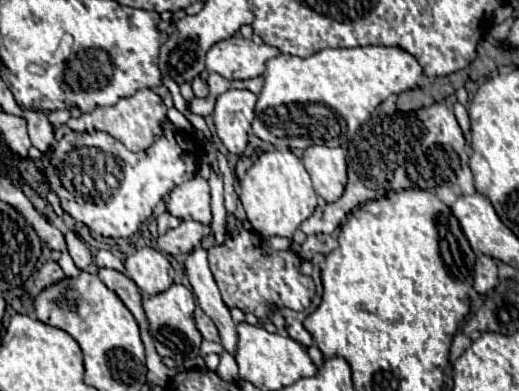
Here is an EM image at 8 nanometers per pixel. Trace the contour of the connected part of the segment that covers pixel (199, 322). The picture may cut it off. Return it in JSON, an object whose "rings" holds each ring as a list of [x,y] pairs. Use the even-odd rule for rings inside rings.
{"rings":[[[196,306],[196,310],[194,310],[194,322],[196,322],[196,328],[200,330],[200,334],[202,334],[204,340],[220,342],[220,336],[218,336],[218,330],[216,330],[214,322],[202,312],[200,306]]]}

